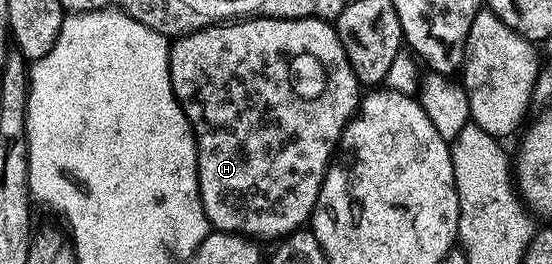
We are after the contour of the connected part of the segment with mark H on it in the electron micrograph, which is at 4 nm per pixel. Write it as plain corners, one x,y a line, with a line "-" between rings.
248,17
246,20
231,20
226,24
207,24
191,34
176,37
170,43
171,87
175,98
183,106
185,116
195,131
195,144
199,148
199,195
207,213
208,223
216,231
250,236
255,240
263,238
282,239
300,229
315,211
319,189
327,167
336,157
343,129
355,116
361,101
361,83
355,79
353,68
345,56
345,48
330,21
322,18
261,18

